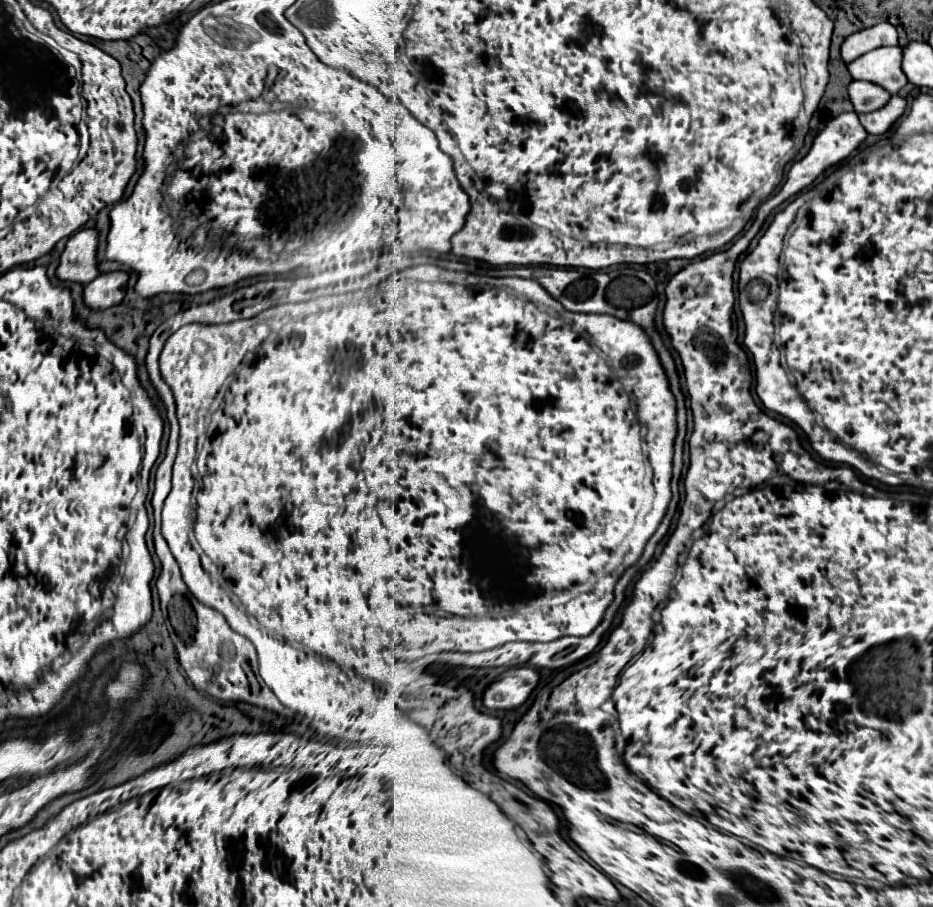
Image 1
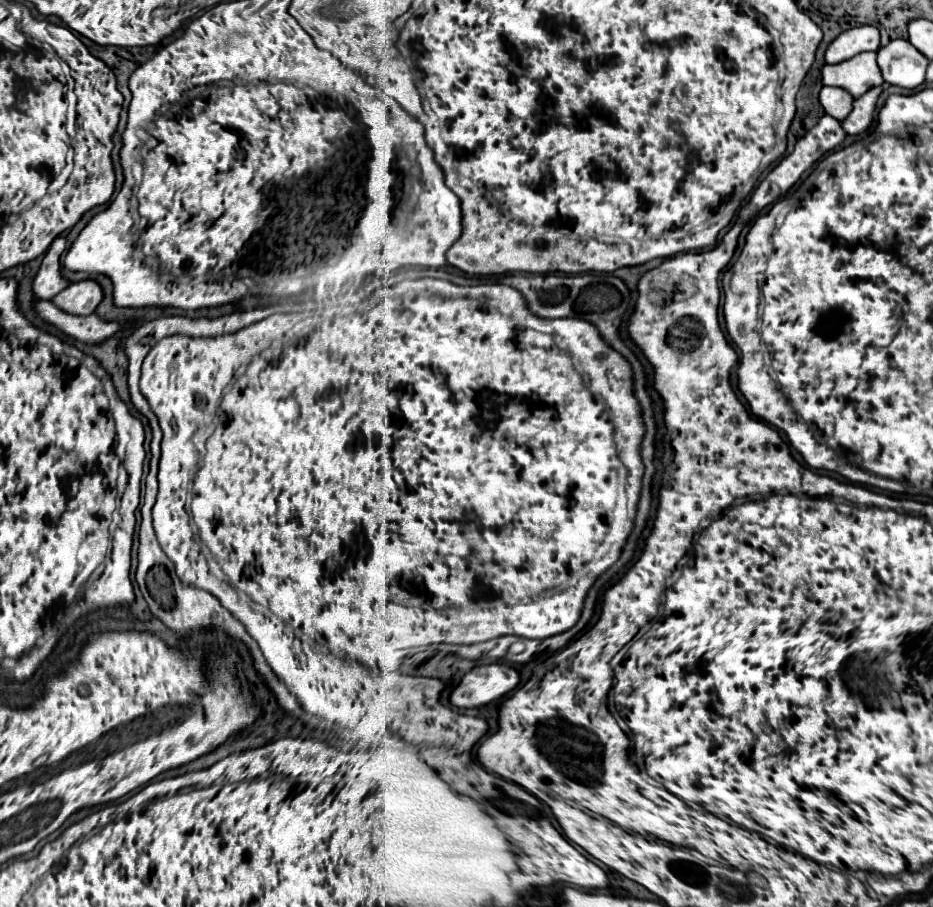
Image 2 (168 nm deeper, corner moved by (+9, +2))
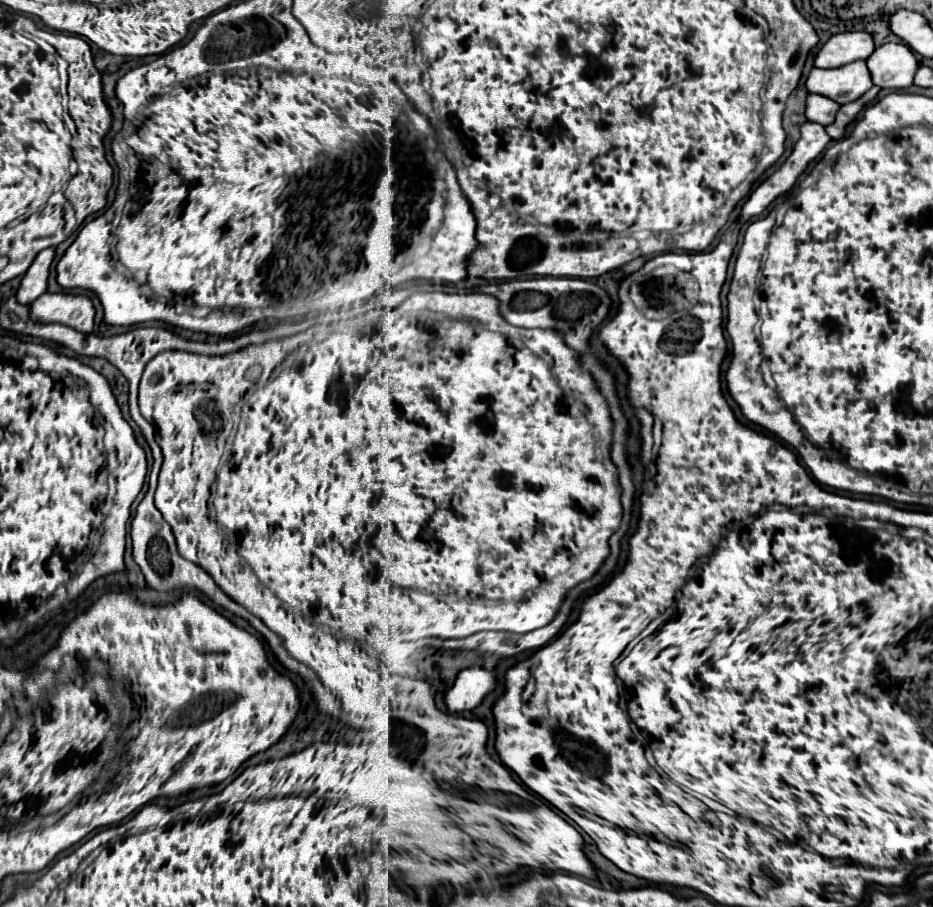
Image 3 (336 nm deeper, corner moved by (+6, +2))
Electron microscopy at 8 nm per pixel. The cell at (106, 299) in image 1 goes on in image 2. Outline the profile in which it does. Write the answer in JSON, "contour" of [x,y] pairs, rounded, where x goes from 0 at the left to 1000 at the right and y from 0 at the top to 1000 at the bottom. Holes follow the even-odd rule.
{"contour":[[[90,308],[84,312],[75,312],[69,321],[64,321],[64,325],[56,330],[56,334],[77,347],[96,347],[103,343],[109,330],[111,321],[107,312],[103,312],[101,308]]]}

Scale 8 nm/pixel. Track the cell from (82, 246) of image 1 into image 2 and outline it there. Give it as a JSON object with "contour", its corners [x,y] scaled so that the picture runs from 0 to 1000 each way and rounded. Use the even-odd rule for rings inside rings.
{"contour":[[[62,261],[56,266],[45,292],[43,292],[43,299],[34,312],[34,319],[36,319],[36,325],[41,330],[56,330],[58,325],[62,325],[69,316],[75,314],[75,310],[66,303],[66,297],[64,297],[64,281],[71,277],[71,264],[69,261]]]}

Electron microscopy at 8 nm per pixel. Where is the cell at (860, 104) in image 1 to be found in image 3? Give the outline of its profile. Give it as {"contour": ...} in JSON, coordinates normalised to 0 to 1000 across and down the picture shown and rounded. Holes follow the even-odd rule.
{"contour":[[[865,105],[865,114],[863,114],[865,133],[889,138],[893,136],[897,122],[899,122],[899,116],[891,114],[891,109],[882,109],[882,105]]]}

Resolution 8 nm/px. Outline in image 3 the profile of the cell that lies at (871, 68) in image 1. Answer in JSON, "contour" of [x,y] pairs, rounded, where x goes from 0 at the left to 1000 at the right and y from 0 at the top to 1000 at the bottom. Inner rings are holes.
{"contour":[[[916,67],[897,76],[869,76],[863,96],[867,103],[878,103],[899,116],[921,109],[936,96],[927,67]]]}

